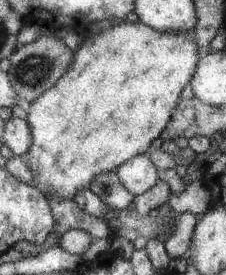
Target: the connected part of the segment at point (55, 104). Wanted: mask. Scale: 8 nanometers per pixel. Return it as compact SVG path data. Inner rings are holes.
M127 19L120 23L106 29L99 35L86 36L83 39L80 49L76 49L74 54L74 61L70 65L70 69L50 89L47 89L44 93L40 94L29 105L26 105L27 122L30 126L32 133L32 145L28 149L28 153L25 158L27 164L30 166L34 175L34 185L42 191L42 193L48 198L48 193L52 195L58 195L58 199L72 199L76 197L76 193L80 193L82 189L89 189L92 185L92 181L100 175L100 173L108 173L115 171L127 161L130 161L132 157L136 155L144 154L146 149L150 147L151 143L160 138L160 133L166 129L168 121L172 118L172 111L174 111L176 105L181 100L181 91L190 83L190 79L196 71L198 61L200 61L201 55L198 51L198 45L196 45L196 35L193 31L188 33L168 33L168 31L160 31L160 29L154 29L148 27L148 25L142 23L142 21L129 21Z

